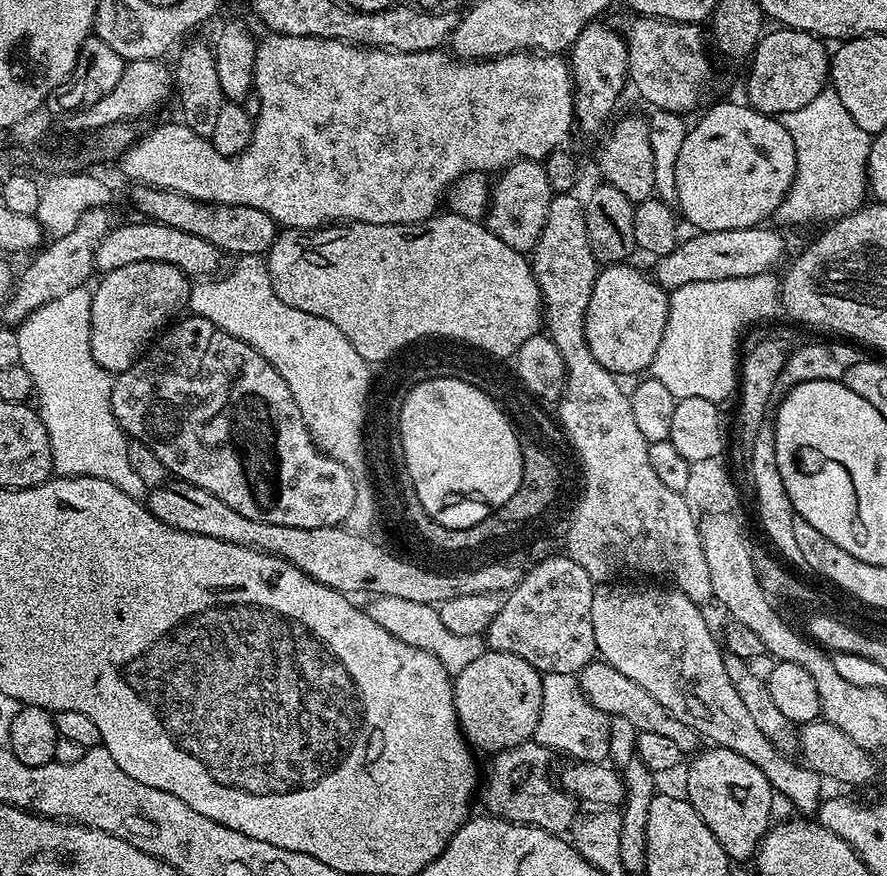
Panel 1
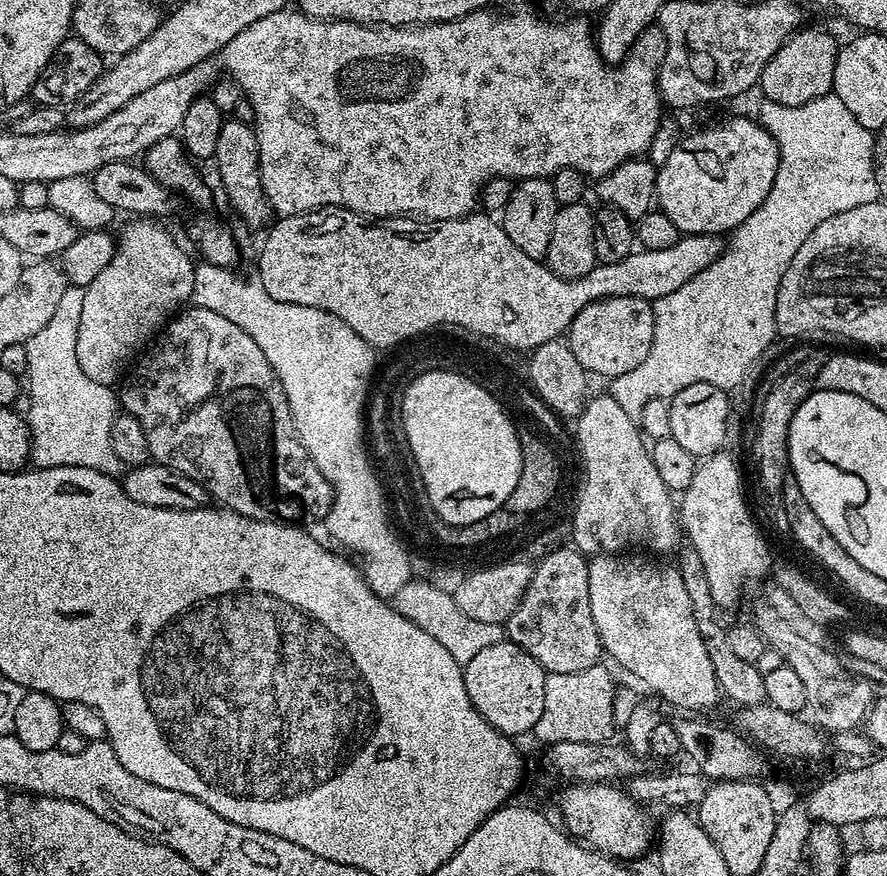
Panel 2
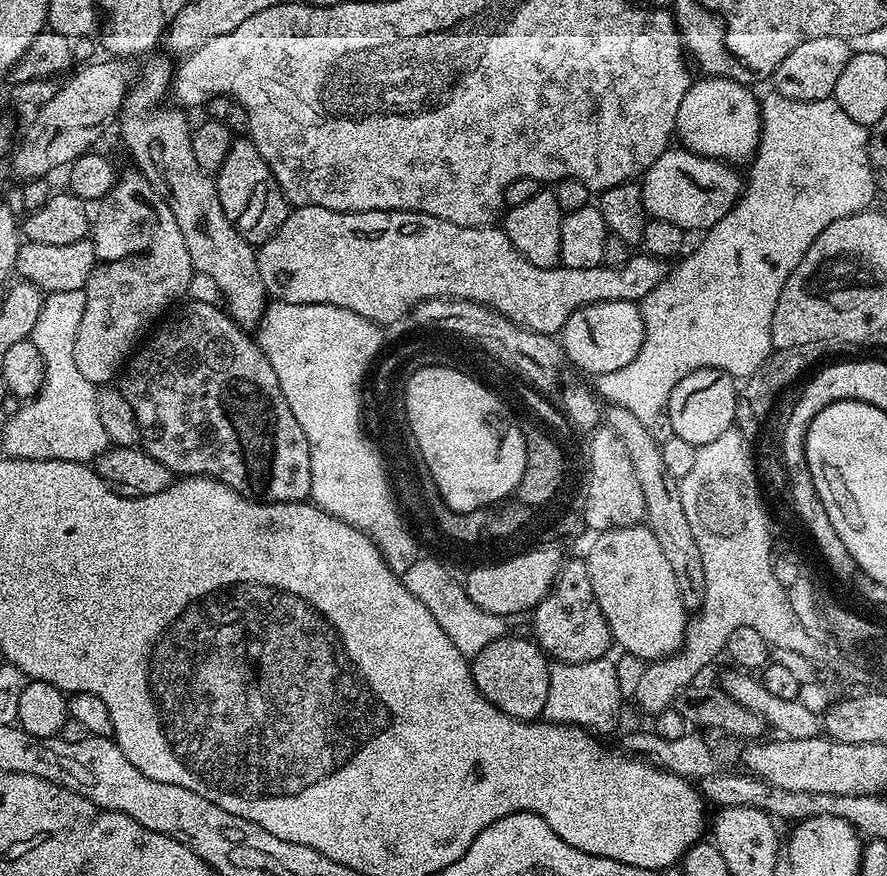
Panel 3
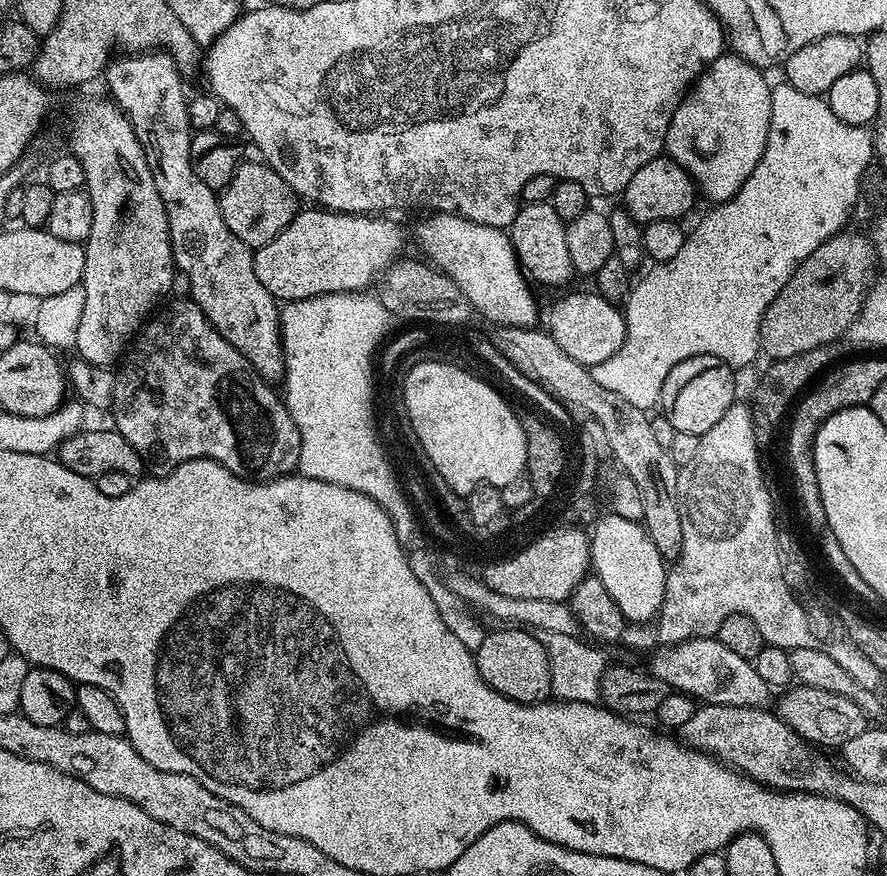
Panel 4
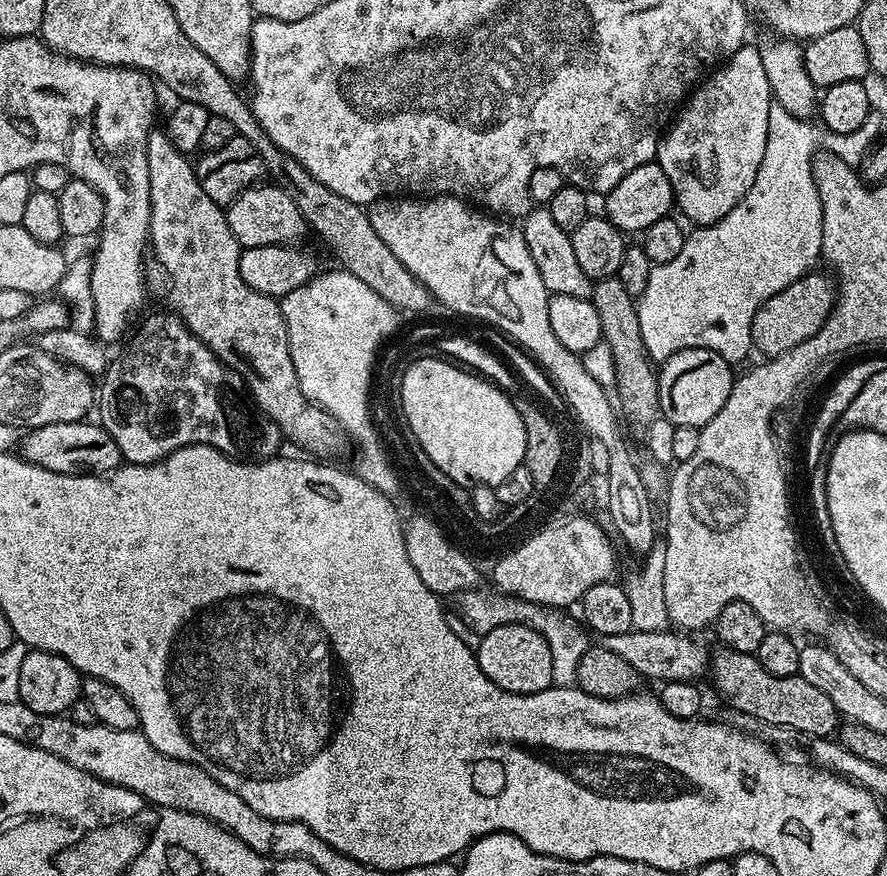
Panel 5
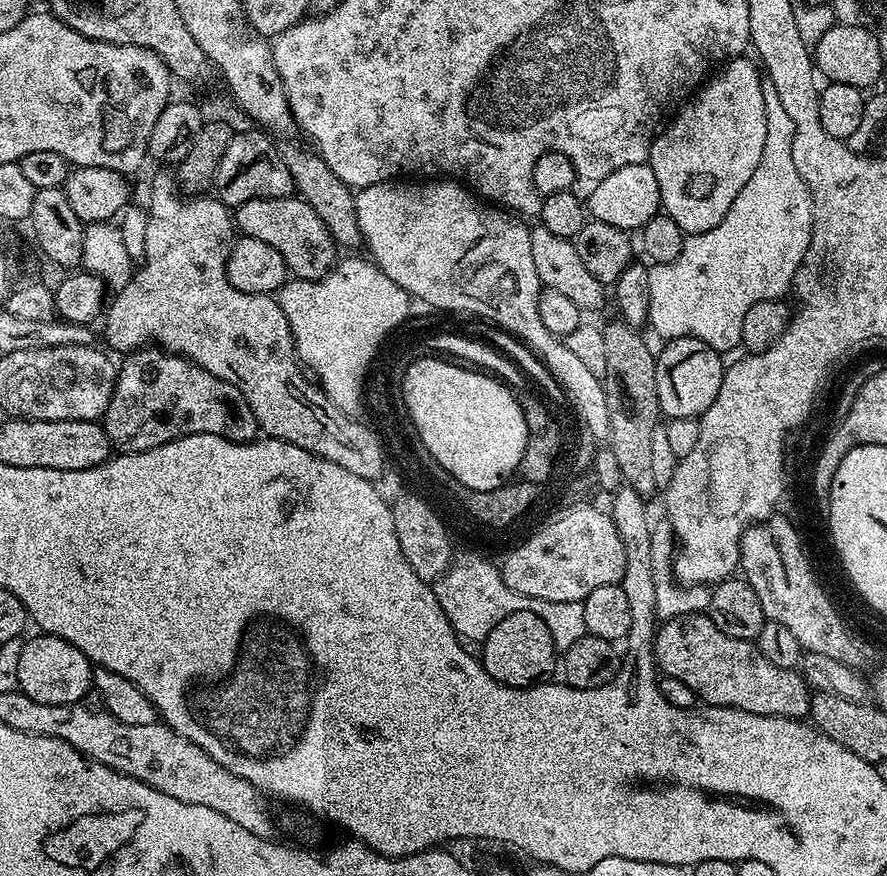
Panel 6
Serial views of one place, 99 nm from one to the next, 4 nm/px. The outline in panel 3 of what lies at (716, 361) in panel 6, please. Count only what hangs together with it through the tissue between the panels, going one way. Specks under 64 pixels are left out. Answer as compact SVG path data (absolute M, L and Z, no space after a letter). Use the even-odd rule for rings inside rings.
M703 368L686 374L686 378L682 378L678 386L674 386L668 399L666 411L670 418L672 435L699 446L714 442L718 434L733 431L737 387L737 381L730 374L717 368Z

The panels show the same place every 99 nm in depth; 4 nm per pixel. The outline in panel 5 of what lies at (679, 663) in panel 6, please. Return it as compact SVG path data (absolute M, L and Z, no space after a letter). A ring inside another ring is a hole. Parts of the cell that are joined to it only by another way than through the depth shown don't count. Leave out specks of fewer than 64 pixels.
M721 647L720 653L710 660L710 677L716 683L716 692L736 712L745 712L752 720L773 724L776 728L793 728L805 732L808 738L828 738L837 731L836 723L842 720L836 704L822 694L822 690L810 686L800 675L775 676L759 664L750 652L733 652Z

